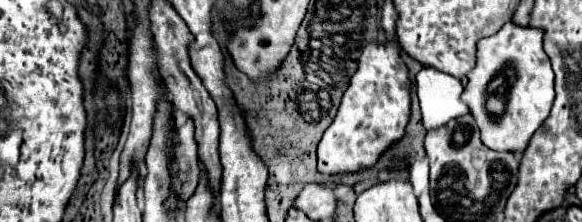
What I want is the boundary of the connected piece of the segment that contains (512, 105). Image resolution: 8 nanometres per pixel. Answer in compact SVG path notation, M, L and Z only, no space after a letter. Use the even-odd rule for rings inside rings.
M506 22L498 34L482 38L478 42L478 62L468 76L468 86L464 88L466 104L482 132L482 142L498 152L524 152L534 130L546 120L554 102L554 72L550 58L542 48L544 32L540 28L518 26L516 22ZM512 68L516 74L514 84L508 92L508 102L502 114L492 114L486 108L486 88L496 74Z

